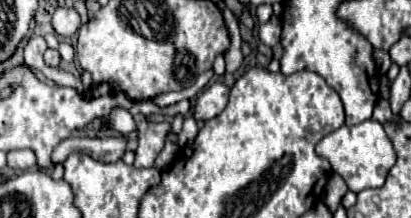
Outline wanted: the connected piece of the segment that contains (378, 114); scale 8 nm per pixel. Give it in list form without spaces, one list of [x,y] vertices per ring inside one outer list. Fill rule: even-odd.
[[[379,98],[377,100],[377,104],[373,108],[373,118],[377,122],[381,122],[381,124],[385,124],[385,122],[391,120],[391,108],[389,108],[389,102],[385,98]]]

